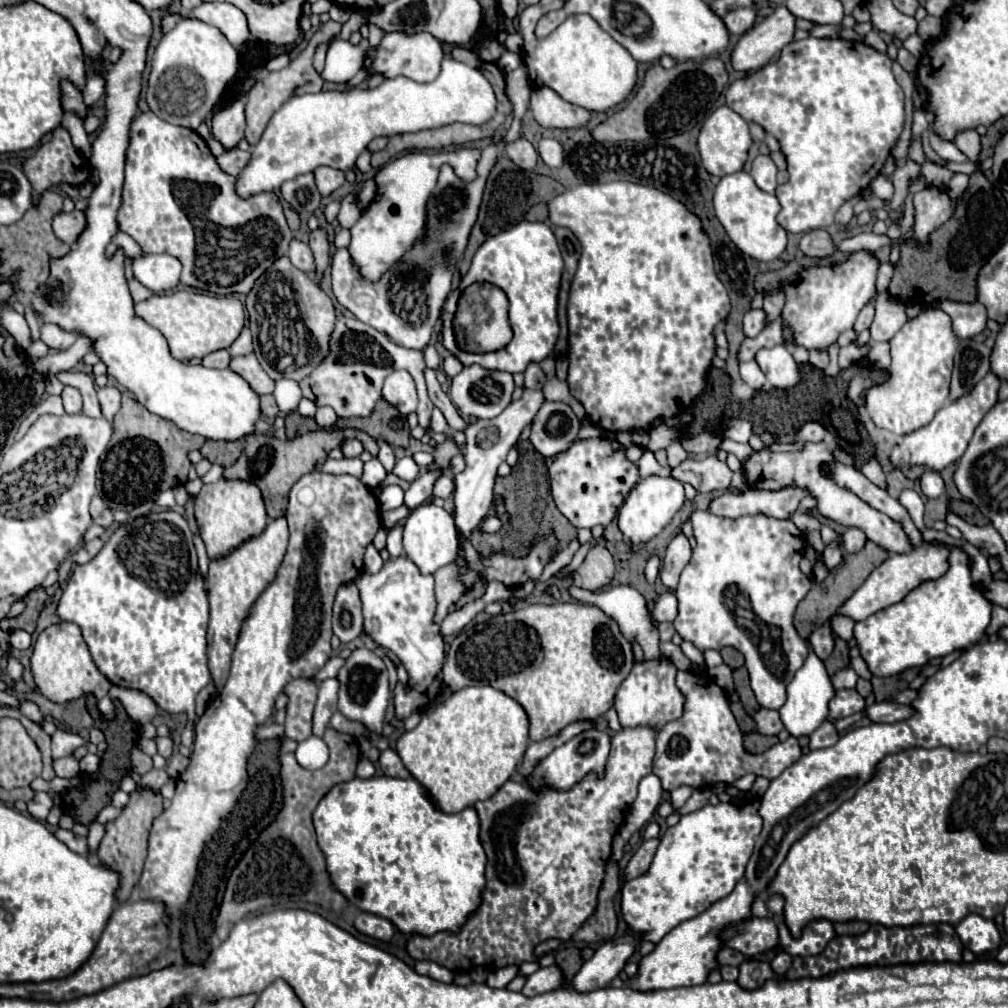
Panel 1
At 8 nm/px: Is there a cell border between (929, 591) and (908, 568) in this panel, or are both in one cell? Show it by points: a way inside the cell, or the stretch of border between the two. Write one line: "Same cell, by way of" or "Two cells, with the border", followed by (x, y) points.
Two cells, with the border (901, 601), (919, 583), (941, 578), (941, 575), (944, 575), (947, 570)

